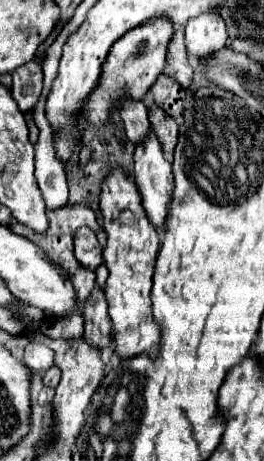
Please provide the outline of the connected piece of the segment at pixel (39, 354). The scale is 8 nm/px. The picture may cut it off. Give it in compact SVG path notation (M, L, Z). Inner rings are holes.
M26 346L24 350L24 364L41 375L54 364L54 352L44 346Z

